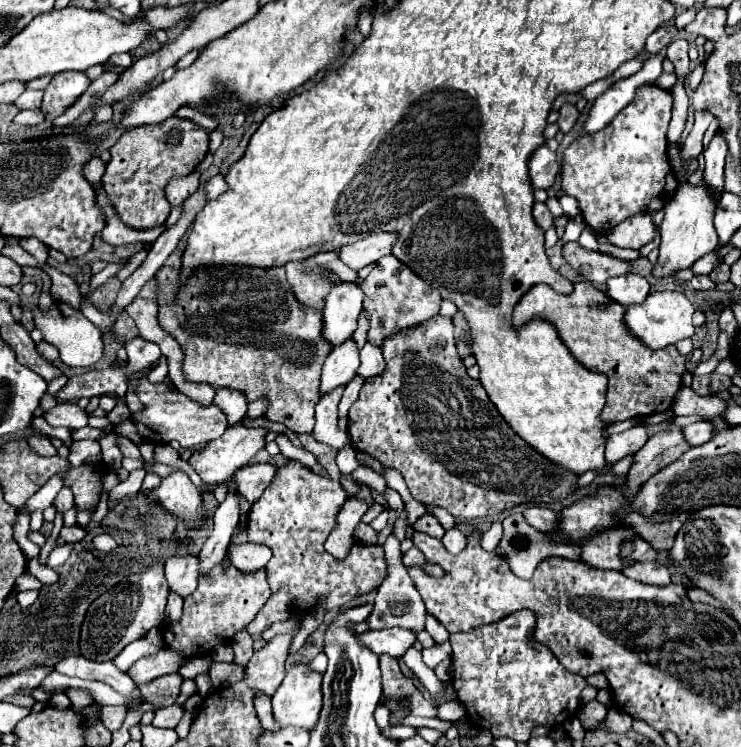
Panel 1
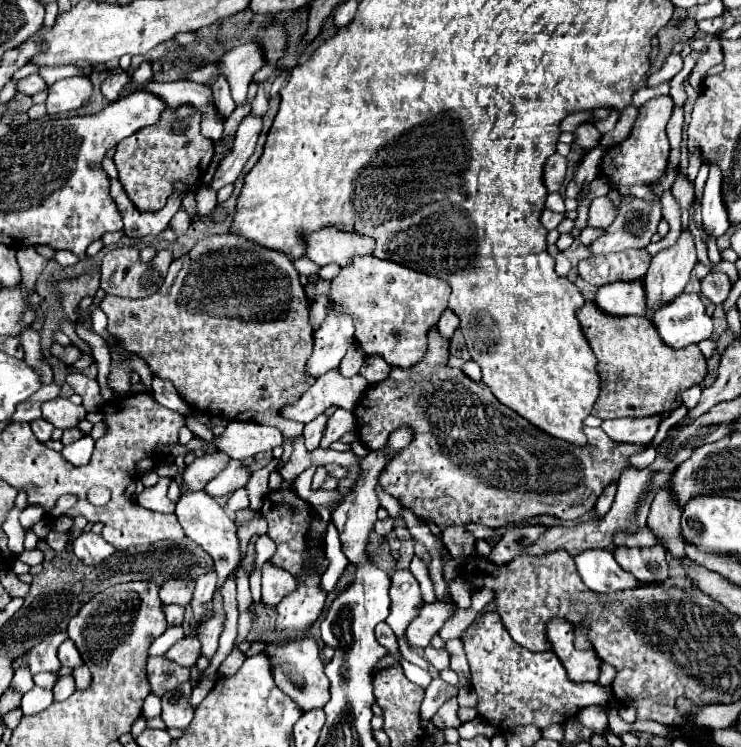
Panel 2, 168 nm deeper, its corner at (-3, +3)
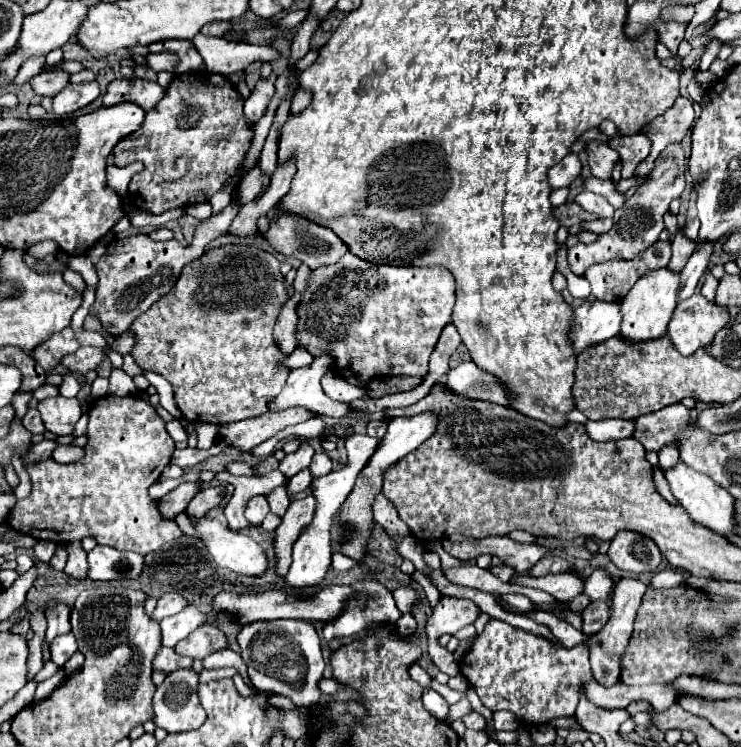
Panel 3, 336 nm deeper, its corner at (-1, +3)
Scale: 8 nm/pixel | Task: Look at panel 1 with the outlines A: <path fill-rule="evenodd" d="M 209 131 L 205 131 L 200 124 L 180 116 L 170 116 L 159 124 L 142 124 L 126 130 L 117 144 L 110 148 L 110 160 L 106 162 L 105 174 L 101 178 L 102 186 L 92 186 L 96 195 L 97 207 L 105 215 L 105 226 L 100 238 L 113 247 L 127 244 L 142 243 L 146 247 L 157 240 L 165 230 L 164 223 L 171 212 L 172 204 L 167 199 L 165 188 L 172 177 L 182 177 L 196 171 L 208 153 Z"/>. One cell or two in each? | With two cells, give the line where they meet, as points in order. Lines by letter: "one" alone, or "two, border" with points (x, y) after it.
A: two, border (102, 186), (109, 203), (118, 217), (128, 227), (148, 229), (156, 225), (162, 225)

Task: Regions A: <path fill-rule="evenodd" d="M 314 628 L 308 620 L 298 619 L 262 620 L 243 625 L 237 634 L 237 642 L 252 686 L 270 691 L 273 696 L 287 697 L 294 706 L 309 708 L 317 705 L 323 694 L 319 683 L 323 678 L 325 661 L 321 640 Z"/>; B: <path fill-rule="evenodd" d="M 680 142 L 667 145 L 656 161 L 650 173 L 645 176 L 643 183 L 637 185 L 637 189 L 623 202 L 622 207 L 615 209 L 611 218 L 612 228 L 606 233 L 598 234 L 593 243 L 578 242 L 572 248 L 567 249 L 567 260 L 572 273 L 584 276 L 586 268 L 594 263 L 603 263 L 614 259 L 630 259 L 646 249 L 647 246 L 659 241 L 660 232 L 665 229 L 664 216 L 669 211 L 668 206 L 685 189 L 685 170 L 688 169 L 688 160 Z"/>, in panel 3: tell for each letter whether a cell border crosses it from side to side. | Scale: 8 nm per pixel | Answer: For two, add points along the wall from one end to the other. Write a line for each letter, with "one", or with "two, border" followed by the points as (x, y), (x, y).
A: one
B: one

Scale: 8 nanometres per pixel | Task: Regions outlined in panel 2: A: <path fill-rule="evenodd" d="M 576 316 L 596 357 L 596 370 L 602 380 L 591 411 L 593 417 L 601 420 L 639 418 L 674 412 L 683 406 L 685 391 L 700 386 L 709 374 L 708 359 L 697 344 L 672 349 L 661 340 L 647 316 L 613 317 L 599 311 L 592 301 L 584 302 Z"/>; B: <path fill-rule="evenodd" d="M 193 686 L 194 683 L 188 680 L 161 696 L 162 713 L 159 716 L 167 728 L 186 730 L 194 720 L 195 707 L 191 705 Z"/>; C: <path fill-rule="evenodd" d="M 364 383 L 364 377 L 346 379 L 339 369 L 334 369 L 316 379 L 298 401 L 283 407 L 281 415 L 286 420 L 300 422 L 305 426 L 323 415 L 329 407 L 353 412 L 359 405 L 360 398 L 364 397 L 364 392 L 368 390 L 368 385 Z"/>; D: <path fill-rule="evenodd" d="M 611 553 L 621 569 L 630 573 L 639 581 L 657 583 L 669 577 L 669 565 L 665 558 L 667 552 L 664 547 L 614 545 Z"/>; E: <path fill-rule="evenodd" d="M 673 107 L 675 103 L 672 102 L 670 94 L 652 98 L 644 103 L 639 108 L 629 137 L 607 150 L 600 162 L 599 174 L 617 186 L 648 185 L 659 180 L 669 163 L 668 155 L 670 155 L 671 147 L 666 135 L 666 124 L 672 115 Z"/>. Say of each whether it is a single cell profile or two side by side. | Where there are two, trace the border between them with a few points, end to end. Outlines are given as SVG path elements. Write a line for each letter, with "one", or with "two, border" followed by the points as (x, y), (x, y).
A: one
B: one
C: one
D: one
E: one

